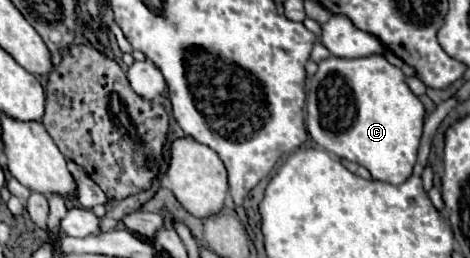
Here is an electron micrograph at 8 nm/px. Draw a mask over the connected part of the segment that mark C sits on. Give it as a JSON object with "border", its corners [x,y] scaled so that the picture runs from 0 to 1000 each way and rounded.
{"border":[[[704,217],[679,240],[679,271],[662,302],[649,473],[666,550],[691,574],[696,589],[709,589],[717,612],[734,612],[777,643],[798,698],[857,713],[879,674],[879,643],[887,628],[887,581],[904,473],[904,419],[896,388],[857,318],[857,279],[832,256],[815,217],[751,233]]]}

